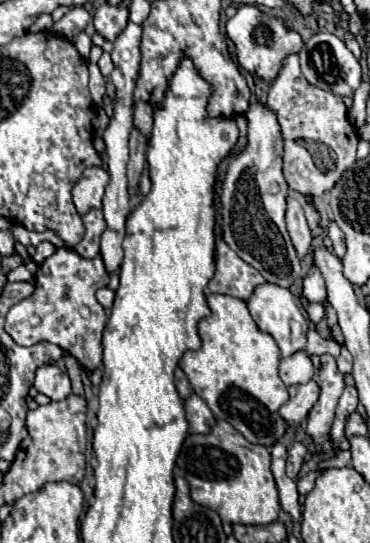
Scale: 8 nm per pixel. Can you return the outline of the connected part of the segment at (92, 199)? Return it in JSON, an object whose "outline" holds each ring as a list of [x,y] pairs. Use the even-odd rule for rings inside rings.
{"outline":[[[89,167],[83,171],[81,179],[73,187],[73,203],[79,215],[85,215],[89,209],[101,209],[103,191],[107,187],[107,171],[101,167]]]}

